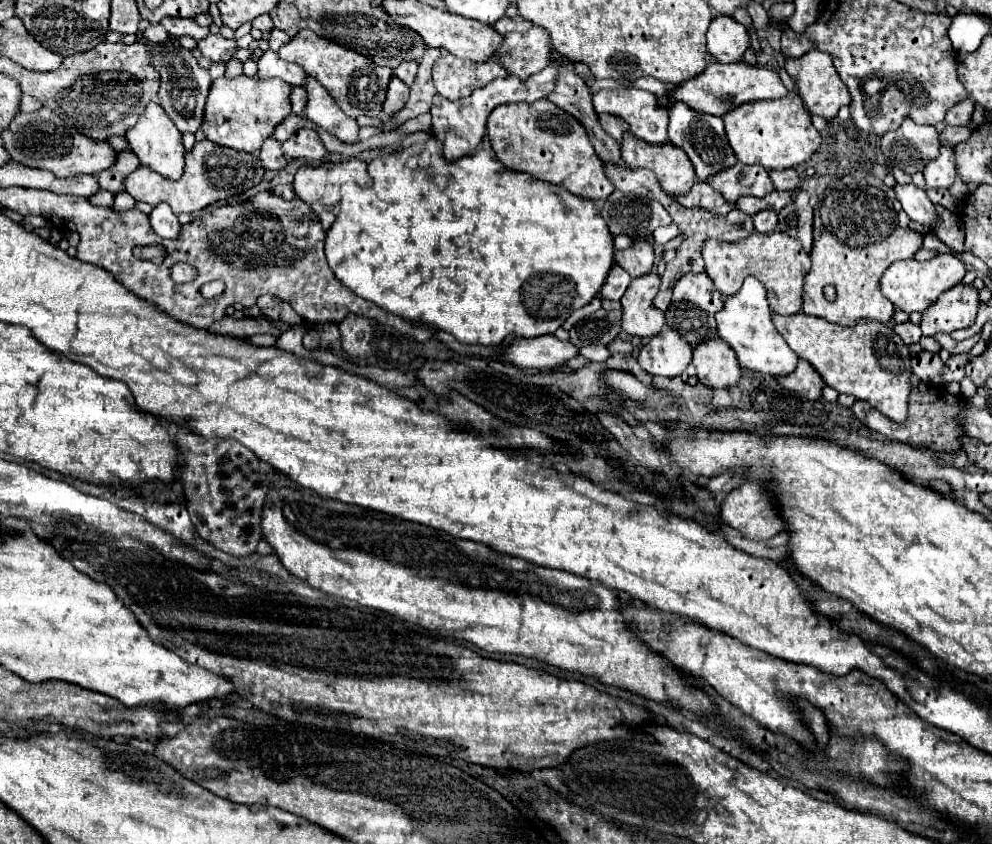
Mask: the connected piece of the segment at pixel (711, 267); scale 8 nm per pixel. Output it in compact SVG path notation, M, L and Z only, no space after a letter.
M753 231L749 237L737 243L709 239L703 247L703 259L705 259L705 271L713 279L721 295L737 293L739 287L743 285L743 279L753 275L767 285L767 299L775 313L793 315L801 311L803 277L811 267L811 259L807 251L803 251L799 239L793 239L781 231L779 233L773 231L769 235L761 235L759 231Z

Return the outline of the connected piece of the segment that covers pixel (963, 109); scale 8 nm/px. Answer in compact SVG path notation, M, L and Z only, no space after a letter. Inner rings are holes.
M963 99L961 103L955 103L951 107L951 111L945 115L945 123L947 125L967 125L971 115L973 115L975 103L971 99Z

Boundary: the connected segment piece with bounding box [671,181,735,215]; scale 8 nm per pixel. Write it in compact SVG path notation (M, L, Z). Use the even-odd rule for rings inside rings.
M697 181L689 193L685 195L671 195L673 199L677 199L677 203L681 203L683 207L701 207L707 211L713 211L717 215L725 215L731 209L735 209L735 203L727 203L719 191L715 191L713 187L709 187L707 183Z

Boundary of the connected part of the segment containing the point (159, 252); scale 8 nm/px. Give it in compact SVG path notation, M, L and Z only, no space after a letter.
M153 245L153 247L141 247L135 251L145 251L145 259L149 261L163 261L165 259L165 247L161 245Z

